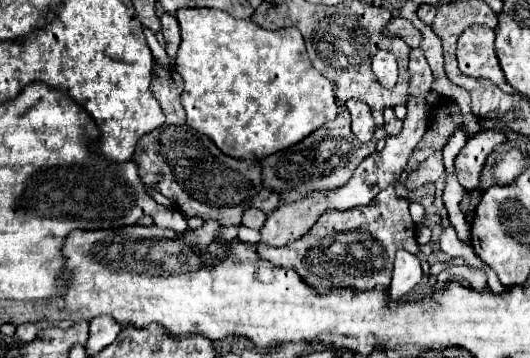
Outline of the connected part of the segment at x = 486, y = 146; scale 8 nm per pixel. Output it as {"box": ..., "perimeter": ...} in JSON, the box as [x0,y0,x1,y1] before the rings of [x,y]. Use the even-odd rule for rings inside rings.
{"box":[455,130,505,190],"perimeter":[[[483,130],[475,136],[469,136],[467,144],[455,158],[455,176],[461,174],[461,186],[467,190],[475,190],[479,184],[479,172],[485,164],[485,158],[493,152],[497,144],[501,144],[505,136],[497,130]]]}

